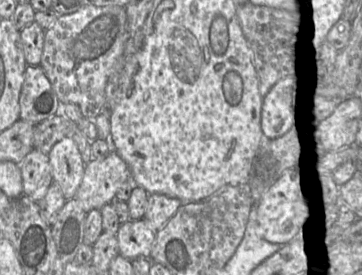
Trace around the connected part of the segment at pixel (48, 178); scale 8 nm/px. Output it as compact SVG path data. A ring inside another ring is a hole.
M33 148L18 166L22 176L23 194L35 202L43 199L53 183L48 154Z

